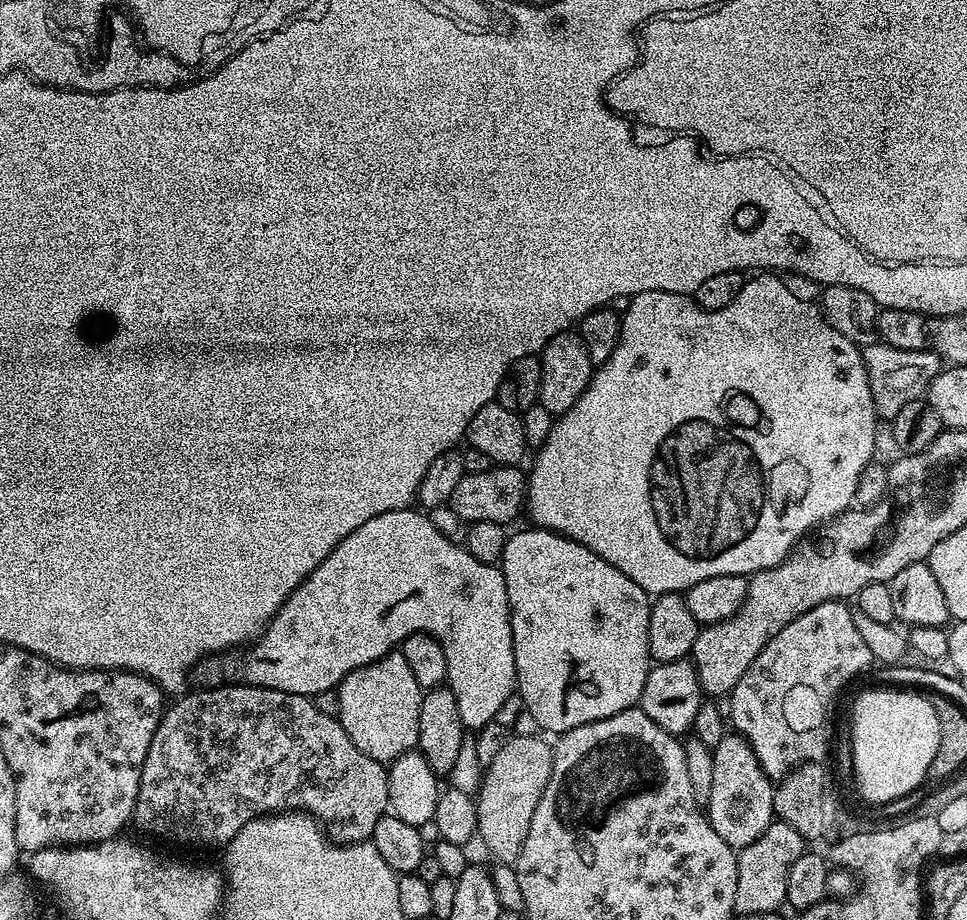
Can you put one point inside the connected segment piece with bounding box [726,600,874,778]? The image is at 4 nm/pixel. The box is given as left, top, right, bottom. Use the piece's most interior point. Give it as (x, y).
(782, 706)

